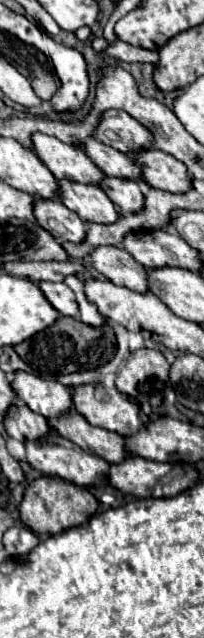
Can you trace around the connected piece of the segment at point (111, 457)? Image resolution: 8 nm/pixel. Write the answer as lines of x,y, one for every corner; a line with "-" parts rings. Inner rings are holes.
67,413
59,419
51,419
49,425
55,431
59,431
61,437
73,441
75,445
79,445
83,451
91,455
103,457
107,463
123,463
123,459
129,455
121,435
91,425
79,413

